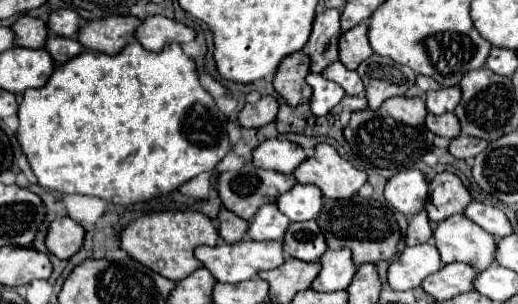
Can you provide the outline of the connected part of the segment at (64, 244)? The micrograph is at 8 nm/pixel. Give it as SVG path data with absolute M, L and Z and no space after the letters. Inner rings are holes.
M63 216L51 222L45 244L49 252L53 252L57 258L67 260L79 252L79 248L83 246L83 236L85 236L83 226L71 220L69 216Z

